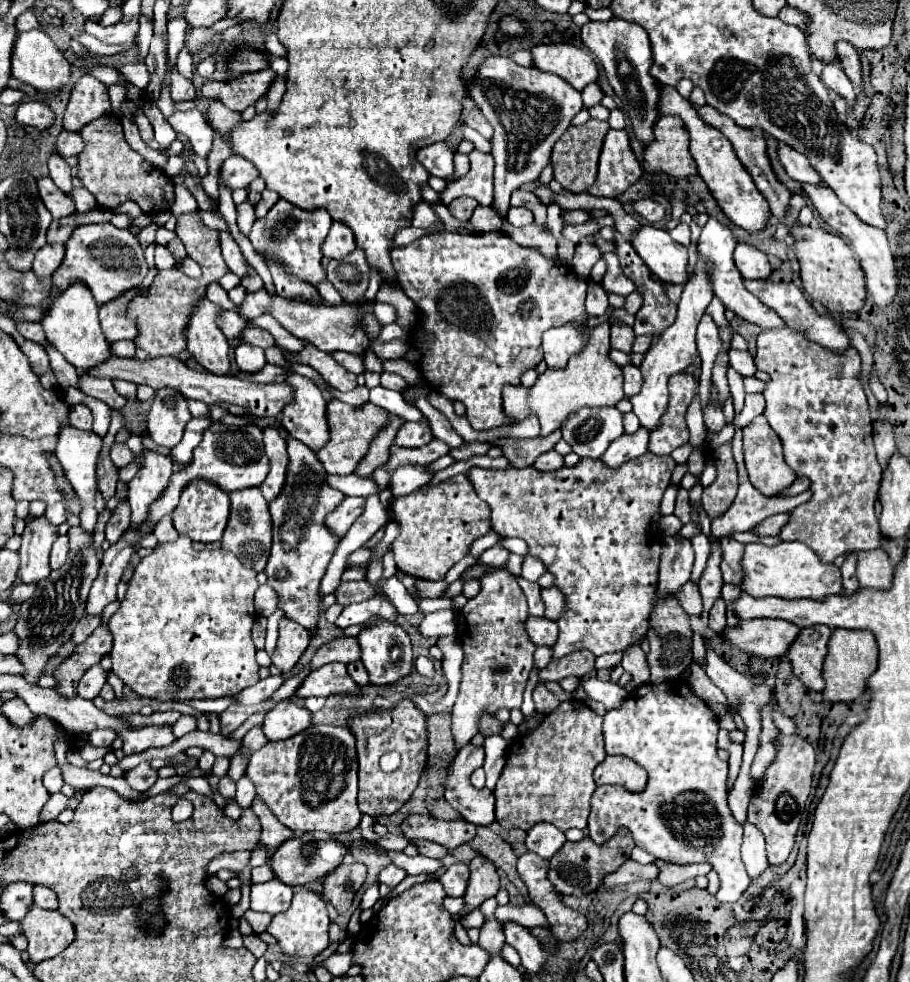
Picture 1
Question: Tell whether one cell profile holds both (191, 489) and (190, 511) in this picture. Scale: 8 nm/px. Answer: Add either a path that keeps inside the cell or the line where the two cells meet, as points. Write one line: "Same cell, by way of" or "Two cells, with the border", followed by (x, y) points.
Same cell, by way of (195, 499)

